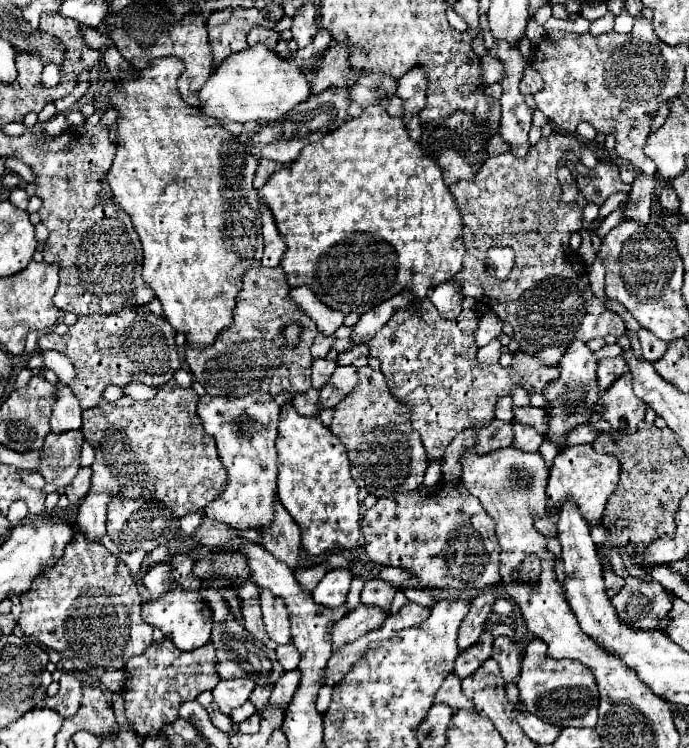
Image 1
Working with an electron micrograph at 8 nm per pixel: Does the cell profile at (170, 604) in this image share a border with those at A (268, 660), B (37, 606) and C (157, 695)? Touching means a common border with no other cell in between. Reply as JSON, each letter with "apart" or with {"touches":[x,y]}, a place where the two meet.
{"A":{"touches":[212,625]},"B":{"touches":[144,619]},"C":{"touches":[184,650]}}

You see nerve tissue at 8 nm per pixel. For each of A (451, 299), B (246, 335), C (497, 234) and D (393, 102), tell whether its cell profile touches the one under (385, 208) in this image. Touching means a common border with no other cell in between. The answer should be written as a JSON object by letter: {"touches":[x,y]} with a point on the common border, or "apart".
{"A":{"touches":[438,284]},"B":{"touches":[285,277]},"C":{"touches":[460,231]},"D":{"touches":[387,111]}}

